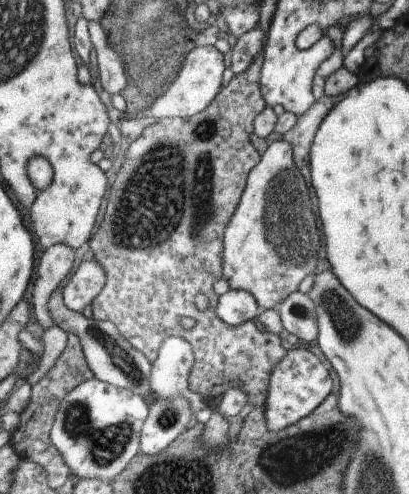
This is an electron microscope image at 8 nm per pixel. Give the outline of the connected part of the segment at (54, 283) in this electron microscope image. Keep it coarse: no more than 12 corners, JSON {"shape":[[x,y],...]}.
{"shape":[[48,248],[39,259],[29,295],[38,323],[55,325],[52,294],[72,273],[74,248]]}

